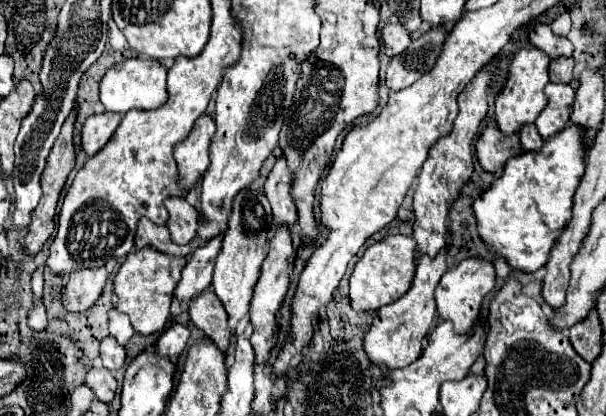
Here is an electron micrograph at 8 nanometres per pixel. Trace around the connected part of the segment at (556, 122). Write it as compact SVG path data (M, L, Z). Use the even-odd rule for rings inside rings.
M546 84L544 88L548 106L536 118L536 128L542 138L554 136L570 122L572 104L574 104L574 90L568 84Z

